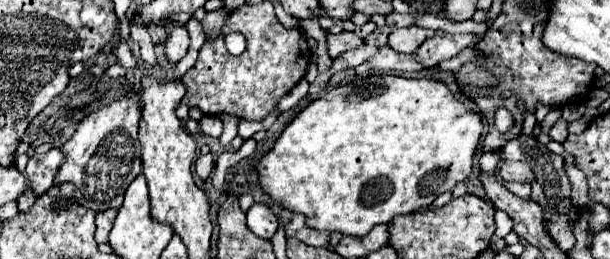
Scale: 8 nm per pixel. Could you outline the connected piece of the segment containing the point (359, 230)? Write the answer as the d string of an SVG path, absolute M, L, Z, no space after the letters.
M369 75L335 87L311 101L283 129L275 147L255 165L259 185L273 203L301 213L311 229L363 237L375 225L431 205L441 193L465 181L481 137L481 117L467 111L449 89L433 79L405 79L397 75Z

